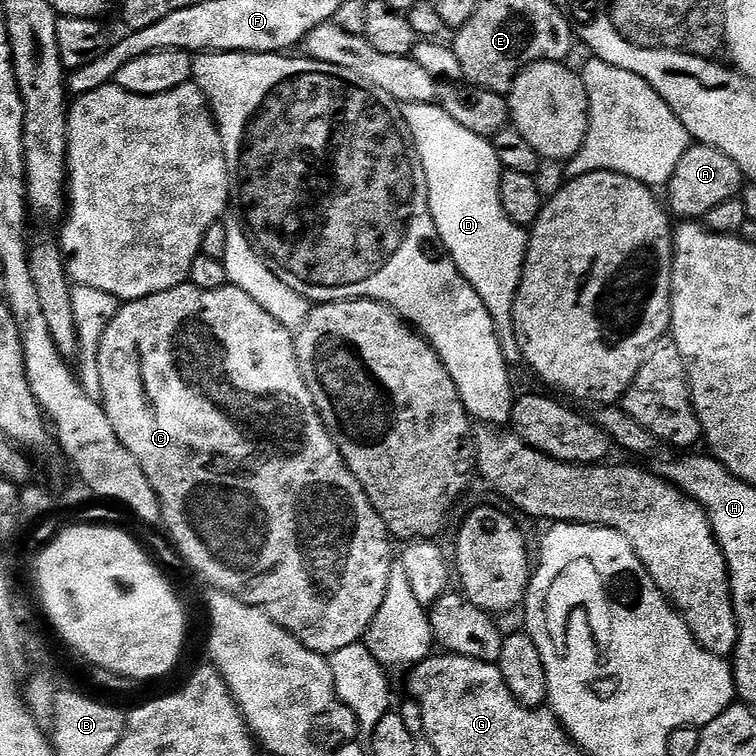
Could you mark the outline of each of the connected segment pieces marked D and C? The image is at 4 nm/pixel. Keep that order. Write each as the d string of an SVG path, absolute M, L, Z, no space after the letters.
M439 103L405 104L402 108L404 122L418 150L418 158L422 162L422 170L428 183L428 201L430 214L434 218L434 226L440 235L448 255L458 266L458 270L474 286L478 298L490 310L490 318L494 318L494 326L498 334L498 342L502 346L502 354L510 366L521 363L520 348L516 344L516 336L512 332L512 311L516 301L516 291L520 279L524 276L524 259L528 253L529 233L519 228L510 218L506 218L506 210L502 210L500 197L500 159L494 150L491 139L479 136L466 126L454 122L450 114L440 107Z
M185 282L178 285L177 288L171 288L158 294L150 294L141 300L129 300L121 303L116 316L110 322L110 326L106 326L106 334L102 334L102 346L98 350L98 371L102 382L102 403L106 410L106 418L110 418L110 426L114 426L114 434L118 434L118 442L122 442L122 446L126 446L126 450L130 450L130 454L134 454L138 466L142 466L142 474L146 474L150 486L154 486L154 494L158 494L160 499L160 515L163 527L168 527L168 532L172 535L172 540L176 543L181 558L206 583L212 584L208 586L211 586L215 591L225 592L228 596L241 600L244 604L262 609L274 623L282 626L294 638L298 638L298 642L305 644L311 652L331 654L342 650L342 646L361 643L364 635L368 632L370 622L374 622L374 614L378 614L378 606L382 606L382 598L386 594L386 586L390 582L390 574L394 567L394 552L392 556L394 540L382 522L382 518L374 510L370 498L364 493L364 488L358 482L358 478L354 478L354 474L348 469L348 463L342 458L334 438L326 430L326 426L314 406L314 398L306 386L306 378L302 378L293 333L274 318L270 318L270 314L266 314L266 310L262 310L262 306L258 306L258 302L254 302L254 298L250 298L250 294L246 294L246 290L238 290L231 286L218 290L198 290L192 284Z

